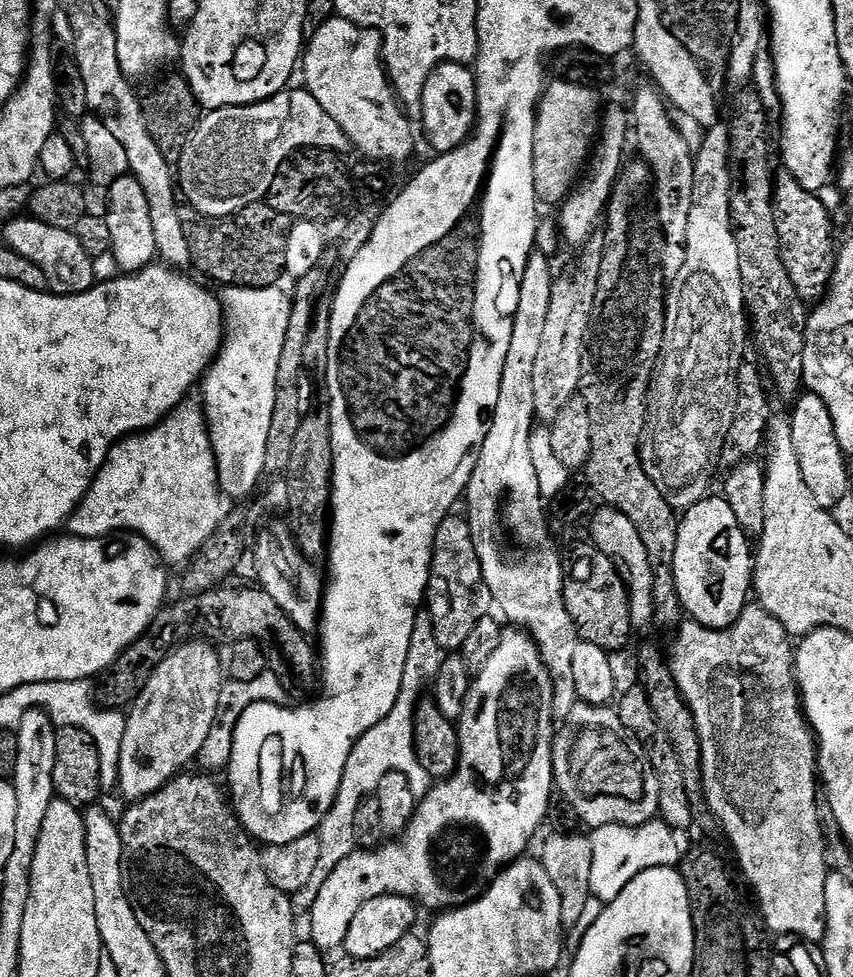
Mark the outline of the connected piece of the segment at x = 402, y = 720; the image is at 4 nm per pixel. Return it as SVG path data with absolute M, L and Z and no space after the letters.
M422 606L415 615L413 633L410 634L410 645L406 654L405 669L402 672L398 702L386 718L378 722L377 726L372 726L362 738L356 740L356 744L352 747L347 758L346 769L343 771L342 783L335 796L334 806L324 816L316 832L319 838L317 867L313 871L313 877L306 882L306 886L294 894L294 904L297 909L311 909L312 904L317 901L318 891L322 886L326 886L326 879L330 878L334 870L338 870L339 862L344 861L357 849L354 819L358 806L376 792L378 784L386 774L390 772L406 774L410 788L418 800L432 788L434 783L432 776L427 773L417 758L413 738L413 716L416 713L416 705L423 695L421 692L426 680L430 682L436 678L445 655L434 636L433 618L428 608Z

